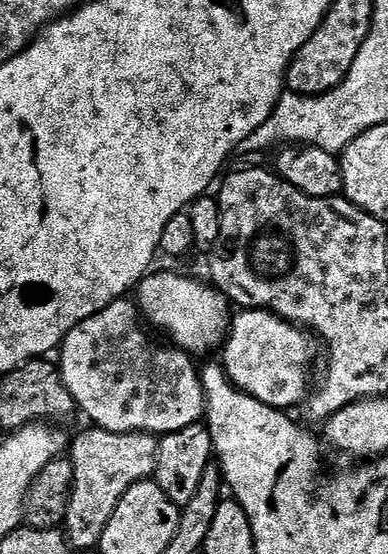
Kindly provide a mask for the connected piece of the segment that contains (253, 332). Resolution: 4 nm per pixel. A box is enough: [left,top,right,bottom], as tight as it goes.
[221,309,315,411]

